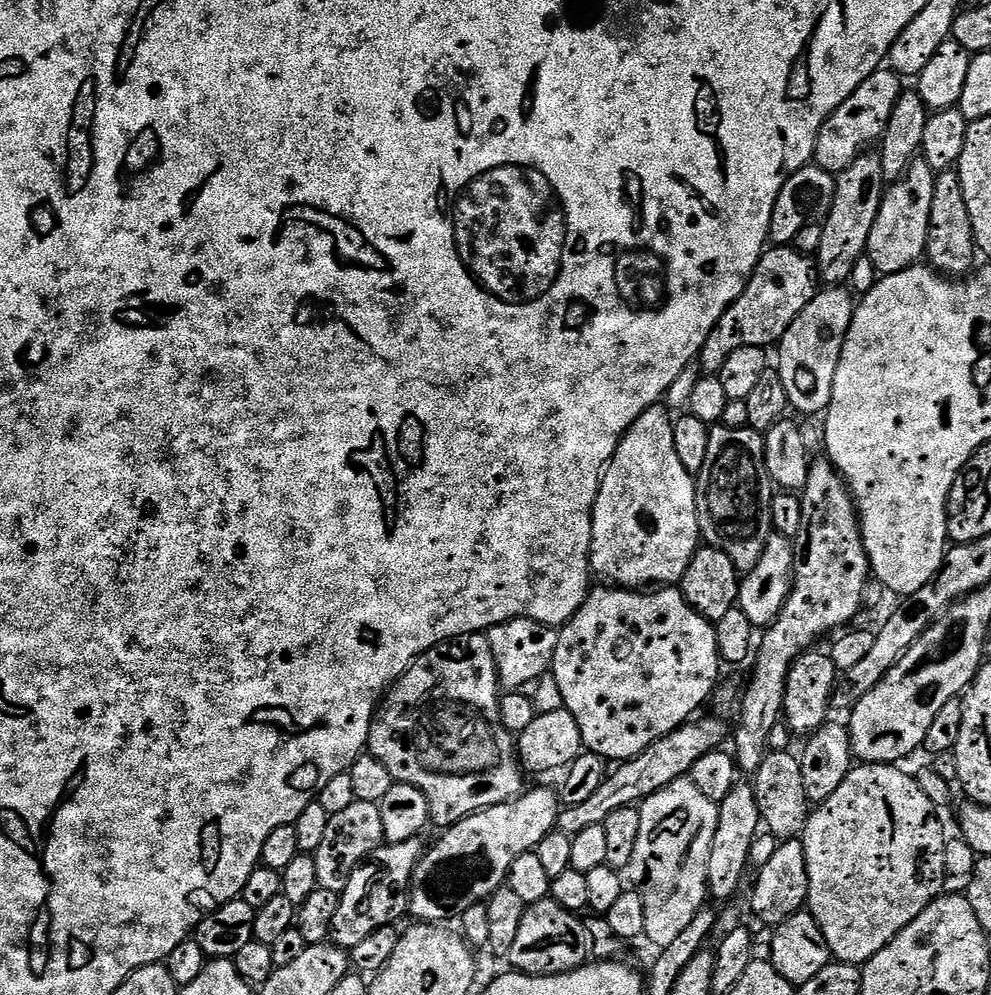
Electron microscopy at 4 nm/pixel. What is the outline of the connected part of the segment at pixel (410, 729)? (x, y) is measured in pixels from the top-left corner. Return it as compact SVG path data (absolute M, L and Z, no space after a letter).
M473 634L471 636L458 636L454 640L447 640L445 644L436 644L430 650L426 650L414 663L400 675L400 679L384 693L376 713L372 715L372 725L368 731L367 751L386 770L390 770L393 781L398 784L409 784L415 788L420 788L422 794L426 794L426 802L430 806L430 820L433 825L437 824L440 830L450 828L468 816L482 811L484 808L498 806L499 803L506 803L508 800L515 800L520 793L525 791L524 776L525 769L520 763L518 755L518 744L513 733L504 731L500 721L500 697L502 689L496 678L496 663L494 654L490 650L490 642L487 635Z

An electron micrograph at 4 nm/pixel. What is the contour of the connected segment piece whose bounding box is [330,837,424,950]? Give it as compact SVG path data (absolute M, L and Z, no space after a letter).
M421 837L402 843L385 843L348 876L332 923L330 938L337 947L350 950L374 930L384 925L396 924L403 915L407 915L408 888L423 853L424 842Z

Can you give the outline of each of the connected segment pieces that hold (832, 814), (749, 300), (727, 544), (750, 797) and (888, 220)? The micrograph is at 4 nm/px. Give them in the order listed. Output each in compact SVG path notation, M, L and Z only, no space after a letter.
M865 763L853 767L842 786L815 805L802 833L808 871L806 908L818 922L829 953L841 964L867 964L882 946L910 926L944 887L946 835L936 817L938 809L922 794L915 775L907 776L900 768L903 767Z
M792 246L769 247L760 257L755 270L748 278L748 285L744 287L740 297L728 307L726 314L722 314L722 318L714 326L714 330L710 330L710 338L706 338L706 342L702 346L698 364L704 367L705 373L716 374L719 373L722 362L726 362L726 358L730 358L730 354L734 354L734 350L742 350L744 344L758 346L765 350L771 349L771 344L772 347L779 345L786 330L790 330L790 322L794 322L794 318L798 318L798 314L802 314L802 310L806 310L806 306L816 297L817 291L817 265L811 255L797 252Z
M716 426L709 431L706 446L706 462L695 477L696 513L703 543L710 548L722 550L730 562L734 562L736 571L743 574L756 565L766 542L774 535L770 520L770 506L774 495L771 487L766 485L764 470L764 438L752 428L725 428Z
M737 782L722 798L718 810L718 830L714 830L714 842L710 842L710 862L708 863L708 895L714 901L728 900L740 888L744 880L744 871L748 868L748 859L752 856L752 843L756 840L756 831L761 831L758 802L748 782Z
M917 158L899 180L893 180L887 185L878 216L870 230L866 251L877 273L901 272L913 267L919 261L916 259L925 255L936 177L937 173L932 171L932 167L923 158Z

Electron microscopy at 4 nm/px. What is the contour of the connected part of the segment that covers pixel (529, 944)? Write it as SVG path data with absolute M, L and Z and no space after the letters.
M551 898L527 905L514 946L506 960L507 963L512 963L509 965L515 971L524 972L527 976L553 976L581 968L590 960L588 935L583 919L577 913L567 912Z

